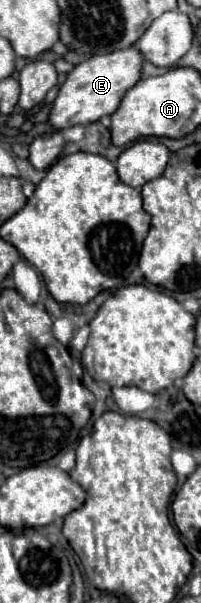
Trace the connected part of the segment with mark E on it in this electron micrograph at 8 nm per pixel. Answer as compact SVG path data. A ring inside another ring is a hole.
M136 48L116 50L80 62L66 76L66 82L60 86L58 96L50 108L48 124L54 130L64 130L76 124L96 122L102 116L110 116L118 108L122 96L140 80L140 70L142 70L142 56L140 52L136 52Z

